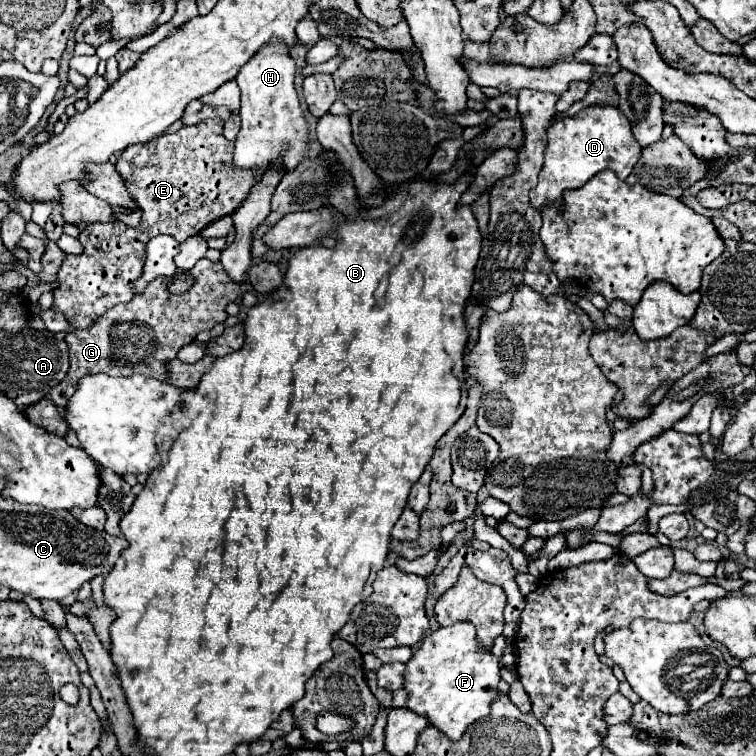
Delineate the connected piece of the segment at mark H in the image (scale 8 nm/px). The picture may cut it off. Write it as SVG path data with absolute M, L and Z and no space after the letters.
M277 37L271 39L267 45L263 45L237 73L235 81L241 89L241 131L235 139L235 155L233 163L235 167L243 169L257 169L259 177L269 171L269 163L273 159L281 159L285 169L291 171L295 169L303 155L307 153L307 121L303 117L295 87L293 87L293 77L295 77L295 61L289 55L289 47Z

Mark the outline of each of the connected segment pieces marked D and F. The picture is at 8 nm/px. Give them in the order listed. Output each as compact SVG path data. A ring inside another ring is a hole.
M591 105L581 109L573 117L563 117L555 121L547 131L549 143L545 151L545 165L539 173L539 183L529 191L531 203L535 209L543 209L543 205L561 203L561 195L565 189L583 187L593 175L603 169L611 169L619 179L627 179L633 165L641 157L641 147L633 139L629 121L617 107L599 107Z
M455 623L429 633L405 667L403 689L409 695L405 707L427 717L427 721L451 741L461 739L471 723L489 715L489 703L493 695L497 695L501 679L499 659L477 647L471 623Z

